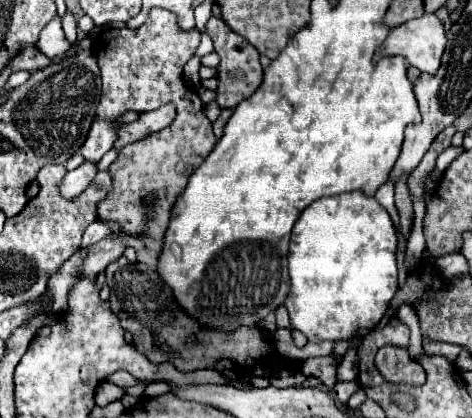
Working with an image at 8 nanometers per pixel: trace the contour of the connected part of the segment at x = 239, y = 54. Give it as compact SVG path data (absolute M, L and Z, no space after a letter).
M211 16L209 22L205 24L205 32L215 42L215 52L221 58L221 62L217 66L219 86L215 90L217 92L215 102L219 104L219 108L235 108L241 100L249 98L263 80L263 68L259 62L259 52L249 42L245 42L241 36L237 36L233 30L229 30L229 26L221 18Z

